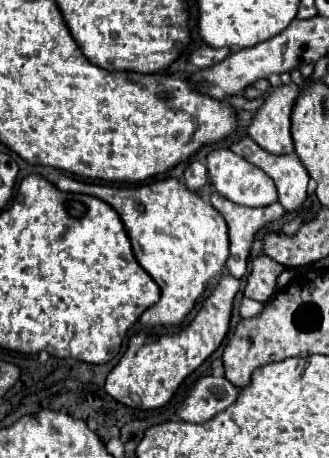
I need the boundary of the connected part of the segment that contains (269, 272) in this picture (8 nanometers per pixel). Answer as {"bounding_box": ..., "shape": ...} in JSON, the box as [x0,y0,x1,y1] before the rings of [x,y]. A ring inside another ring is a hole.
{"bounding_box":[243,255,285,301],"shape":[[[261,255],[257,259],[253,259],[253,269],[247,277],[247,287],[243,291],[245,297],[257,299],[257,301],[267,301],[275,287],[277,287],[277,277],[285,267],[277,261],[273,261],[267,255]]]}

